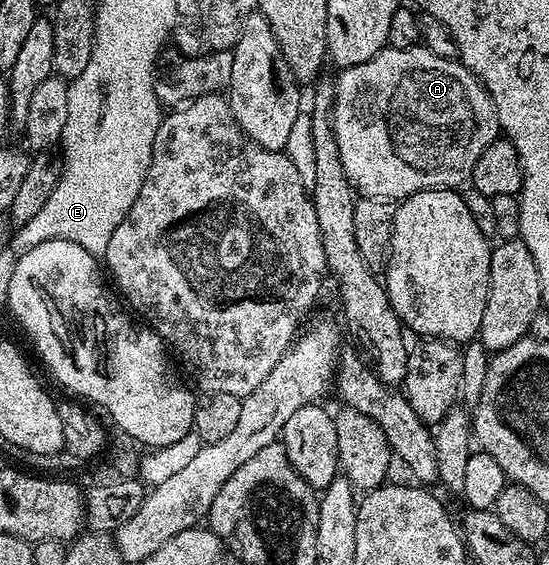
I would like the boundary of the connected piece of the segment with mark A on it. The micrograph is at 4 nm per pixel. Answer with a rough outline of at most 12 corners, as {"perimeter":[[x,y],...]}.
{"perimeter":[[385,47],[331,115],[357,194],[455,190],[500,133],[459,60]]}

